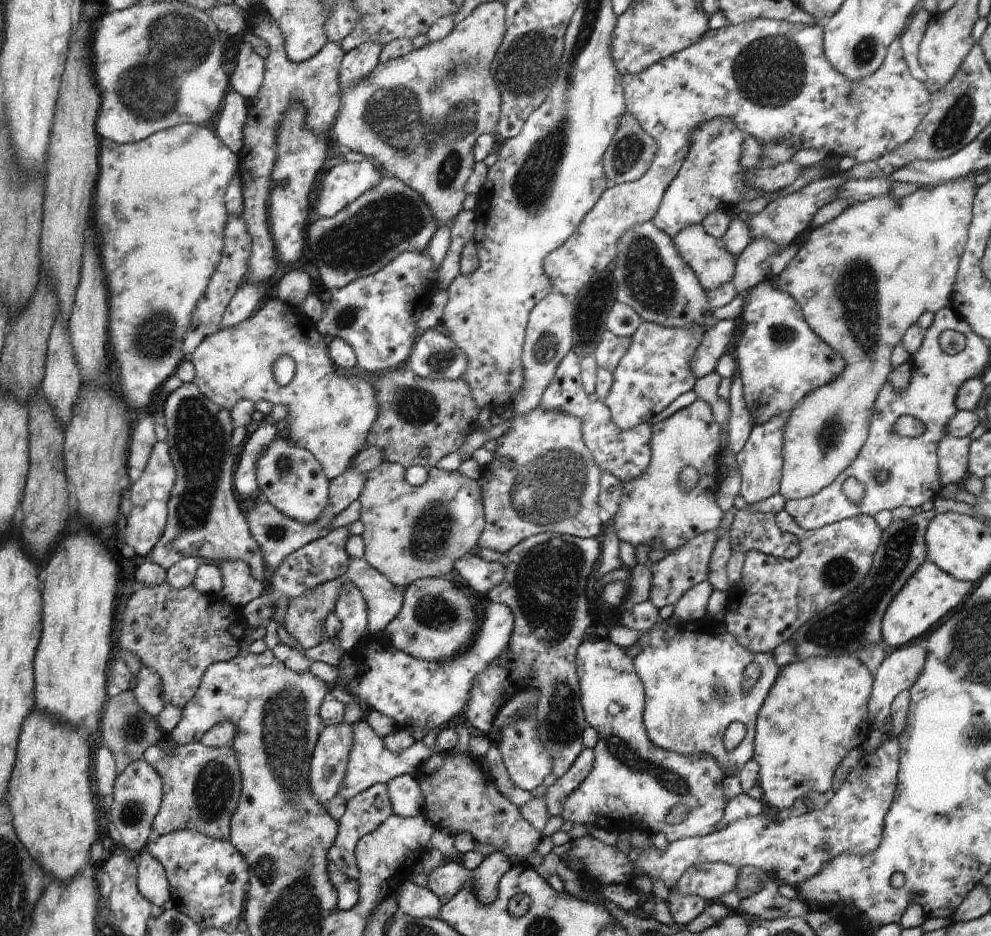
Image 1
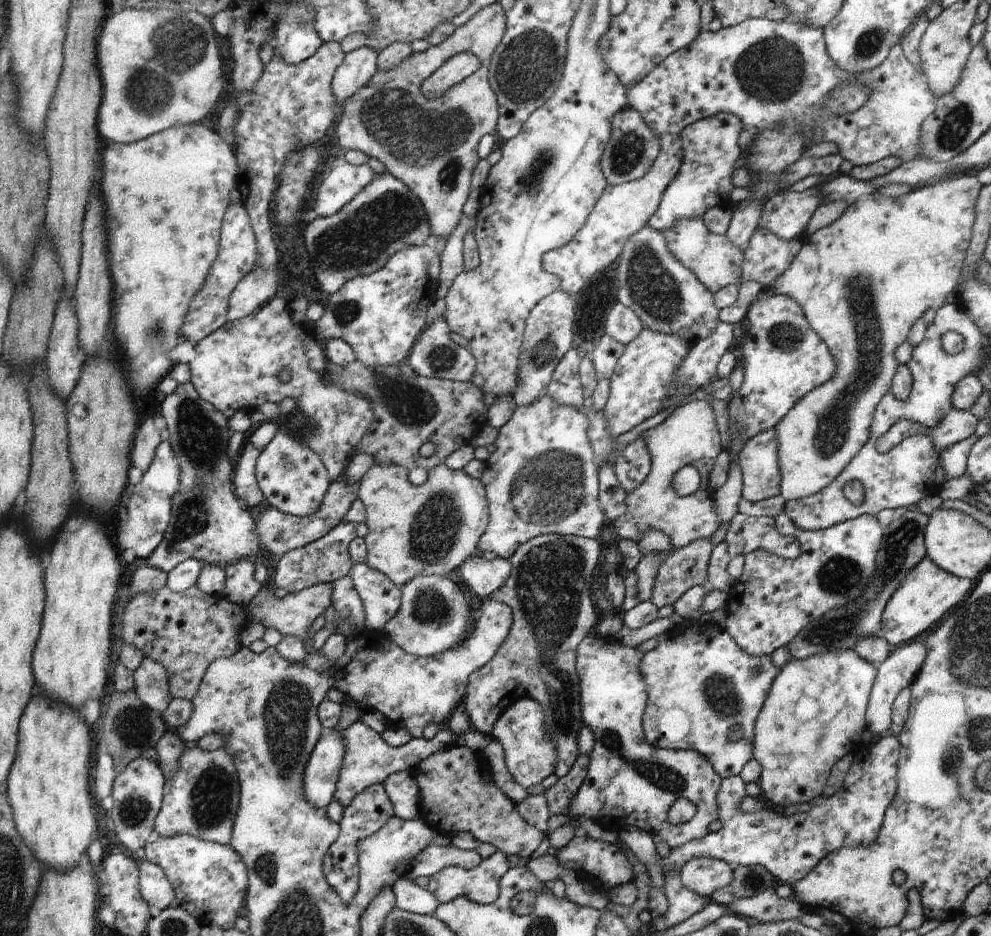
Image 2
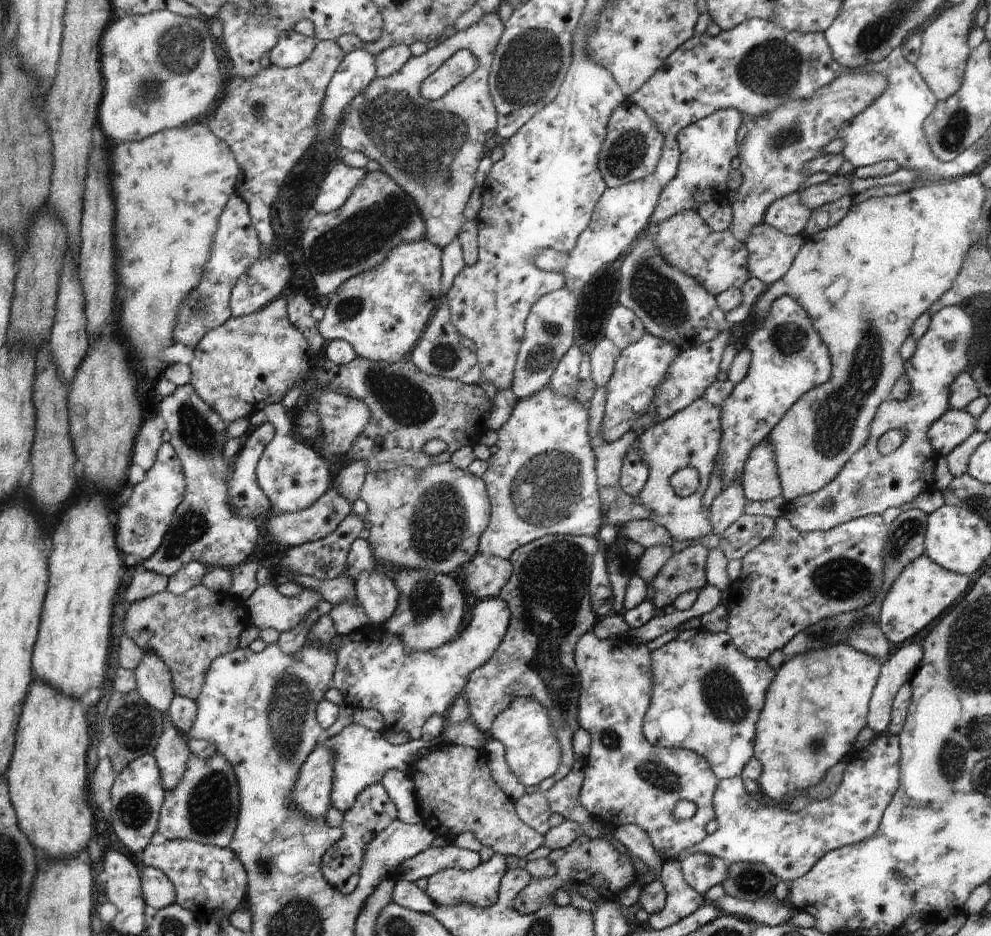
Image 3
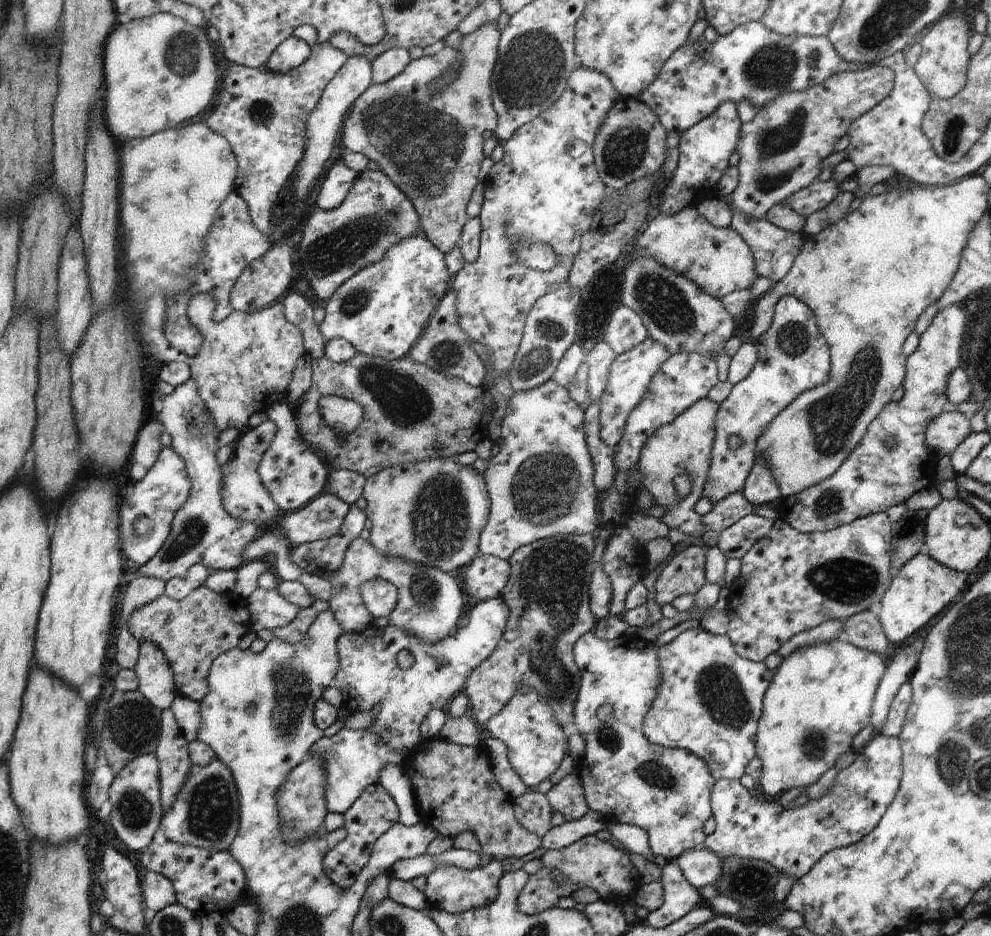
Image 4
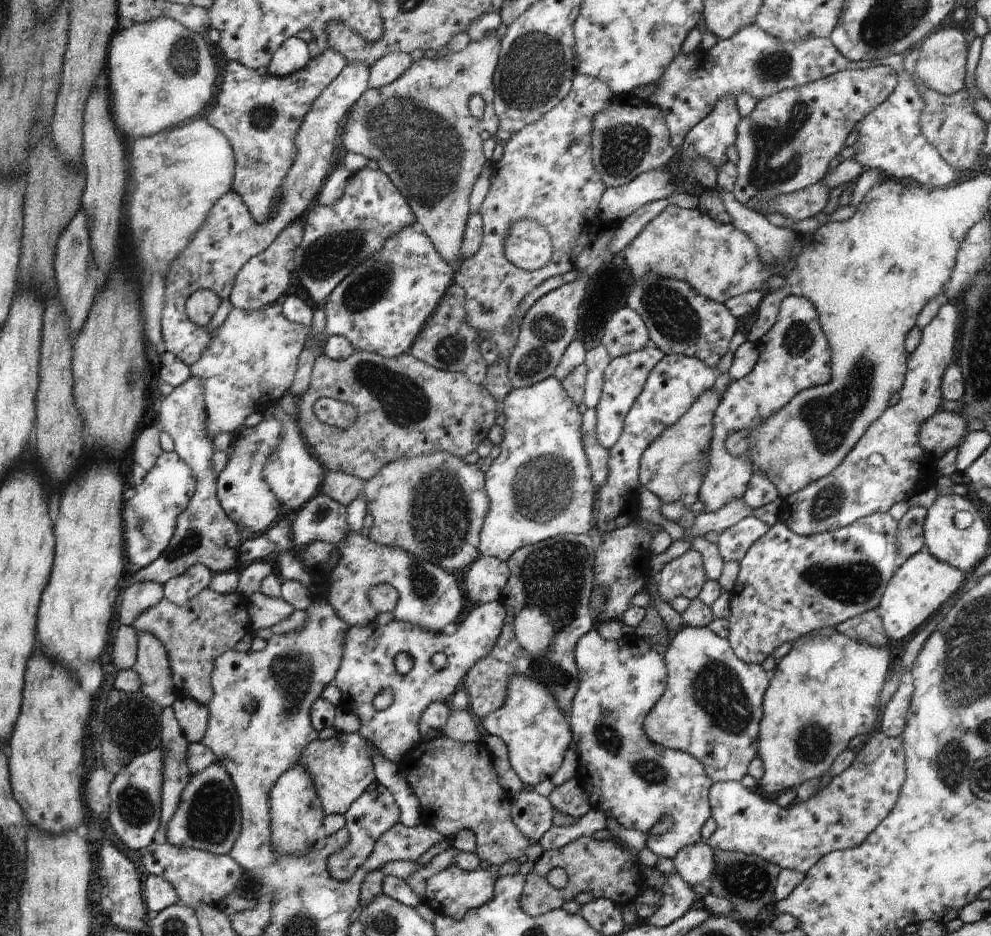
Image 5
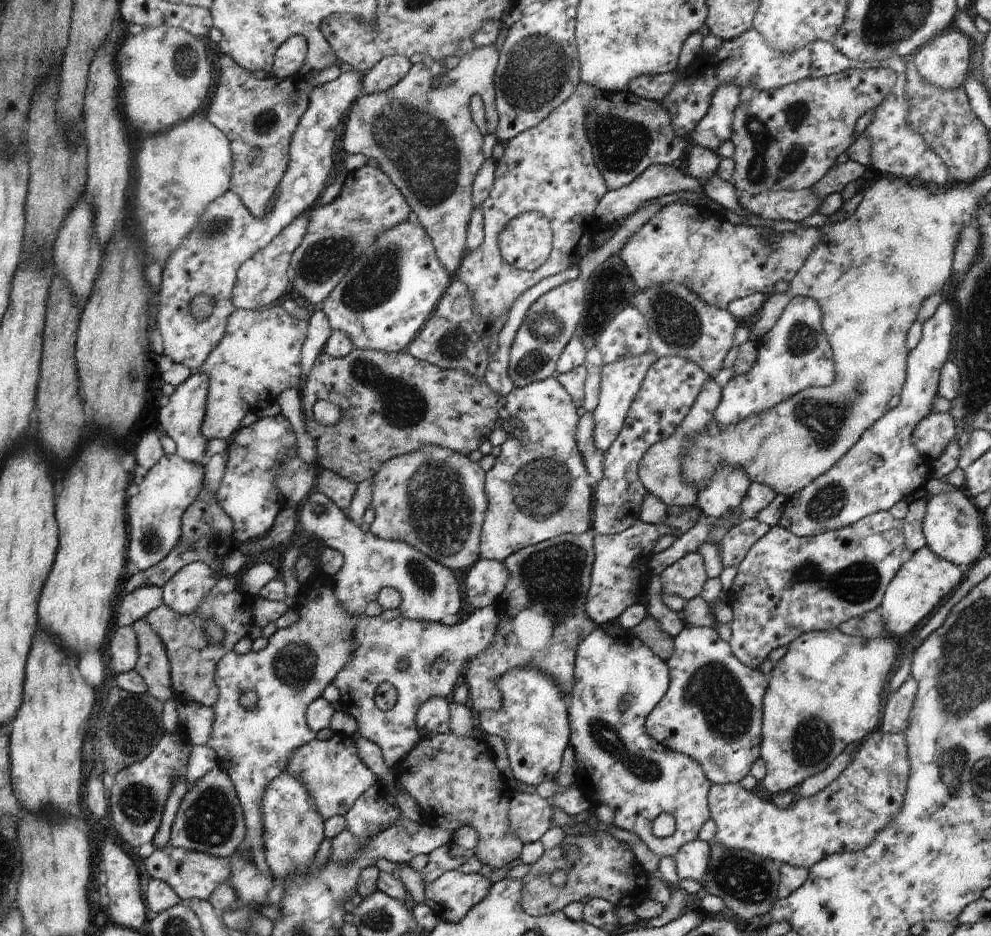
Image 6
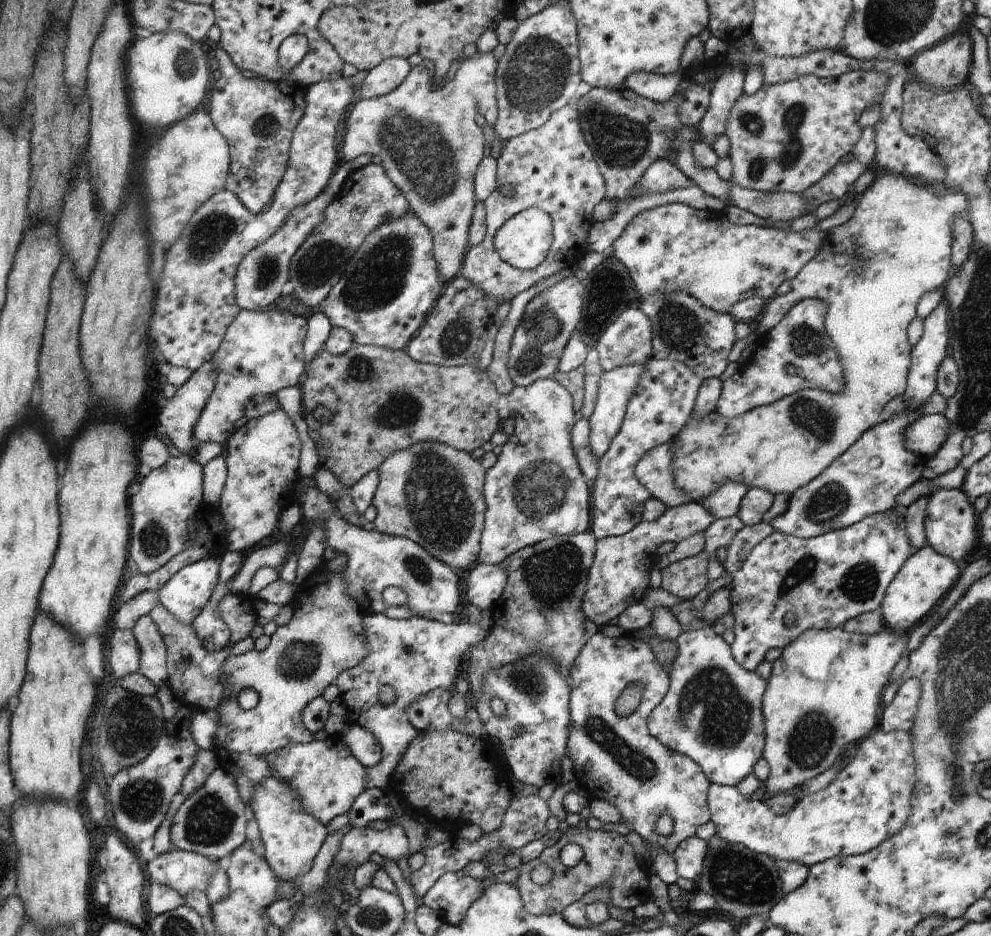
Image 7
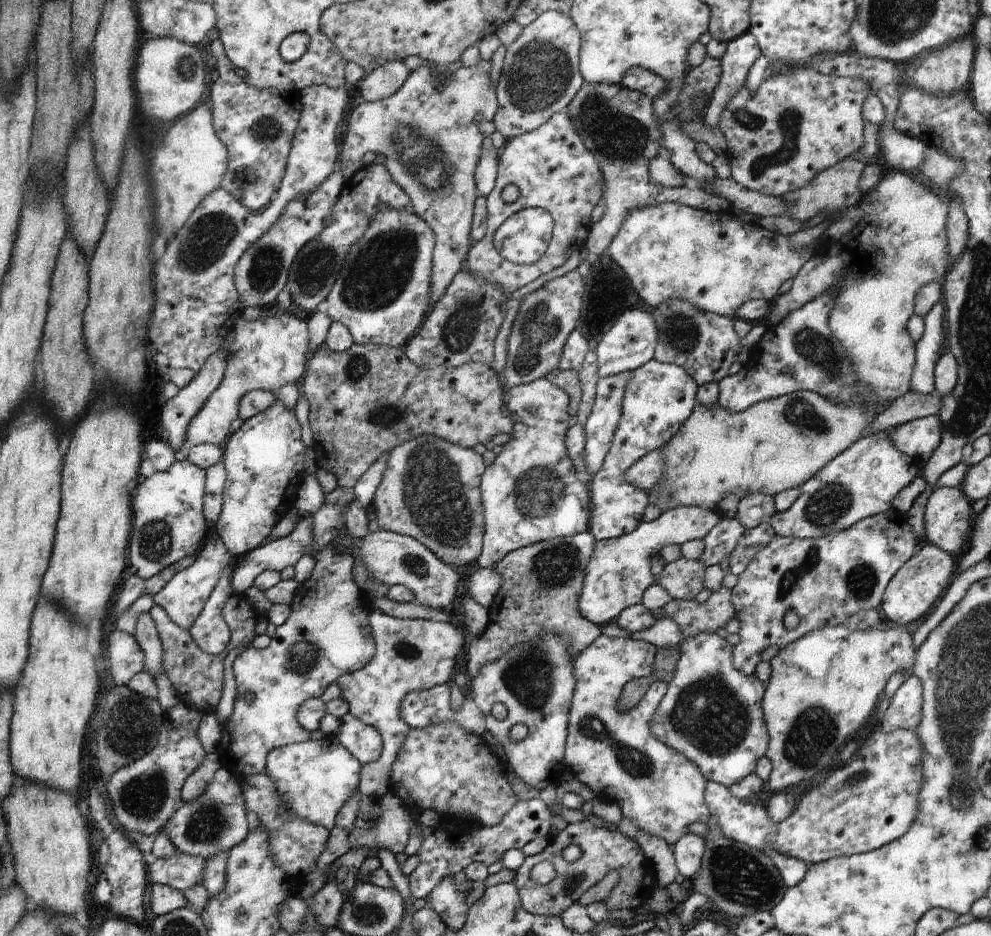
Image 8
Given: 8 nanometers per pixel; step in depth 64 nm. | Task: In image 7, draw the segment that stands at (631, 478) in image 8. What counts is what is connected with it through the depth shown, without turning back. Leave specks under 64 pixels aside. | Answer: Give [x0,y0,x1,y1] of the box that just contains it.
[634,442,690,507]

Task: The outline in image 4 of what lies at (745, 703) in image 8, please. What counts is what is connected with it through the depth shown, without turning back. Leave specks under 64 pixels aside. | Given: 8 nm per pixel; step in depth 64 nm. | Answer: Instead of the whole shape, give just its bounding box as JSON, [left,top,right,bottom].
[643,626,774,781]

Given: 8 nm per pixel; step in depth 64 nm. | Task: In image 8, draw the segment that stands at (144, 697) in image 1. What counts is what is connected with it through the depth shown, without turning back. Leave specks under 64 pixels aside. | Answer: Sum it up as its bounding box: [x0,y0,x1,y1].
[133,612,162,676]

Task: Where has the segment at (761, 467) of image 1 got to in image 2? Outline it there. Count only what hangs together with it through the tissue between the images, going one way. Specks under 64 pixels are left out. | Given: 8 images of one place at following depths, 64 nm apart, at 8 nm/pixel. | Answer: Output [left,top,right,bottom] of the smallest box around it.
[738,428,781,502]

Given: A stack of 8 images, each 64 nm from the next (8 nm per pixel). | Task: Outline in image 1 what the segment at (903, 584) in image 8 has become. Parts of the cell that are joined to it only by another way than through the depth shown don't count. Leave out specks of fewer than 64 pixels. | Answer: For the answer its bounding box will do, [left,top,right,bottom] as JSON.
[881,560,975,649]

